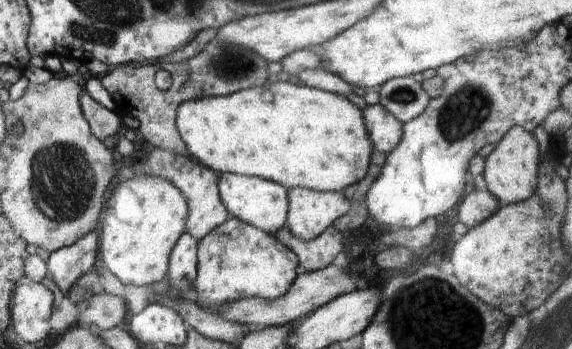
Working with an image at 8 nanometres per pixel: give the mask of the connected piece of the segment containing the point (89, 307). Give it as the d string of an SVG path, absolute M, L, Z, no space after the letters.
M109 293L88 297L78 306L78 324L91 326L96 324L102 330L124 326L130 311L121 297Z

